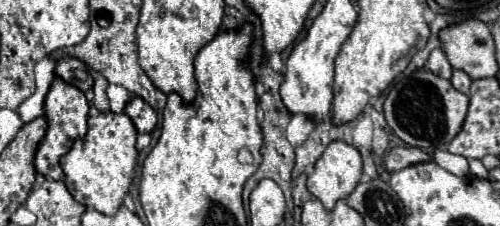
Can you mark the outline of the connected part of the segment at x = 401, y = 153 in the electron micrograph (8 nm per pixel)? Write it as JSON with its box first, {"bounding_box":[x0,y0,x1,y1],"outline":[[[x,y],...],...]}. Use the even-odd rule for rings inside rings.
{"bounding_box":[384,147,432,173],"outline":[[[394,147],[394,149],[390,149],[386,153],[384,163],[386,163],[386,169],[390,173],[394,173],[394,171],[400,171],[400,169],[404,169],[408,165],[424,163],[424,161],[430,161],[430,159],[432,157],[426,151],[418,149],[418,147]]]}

